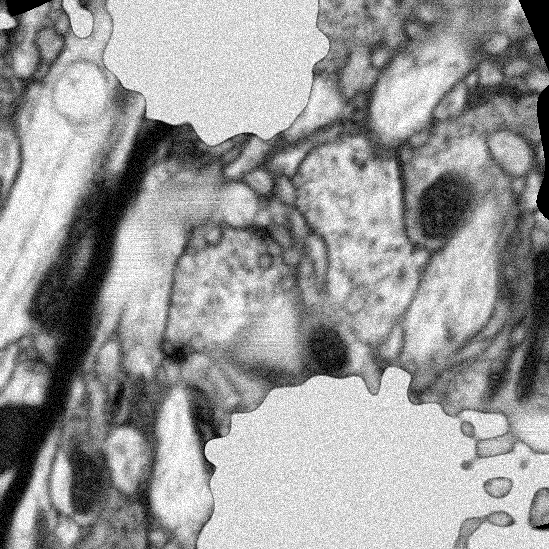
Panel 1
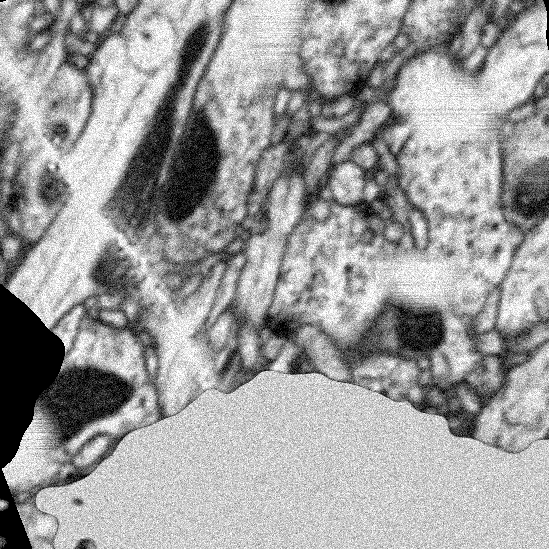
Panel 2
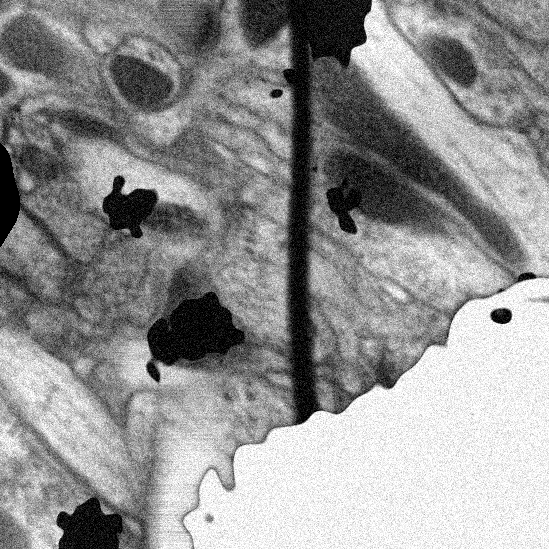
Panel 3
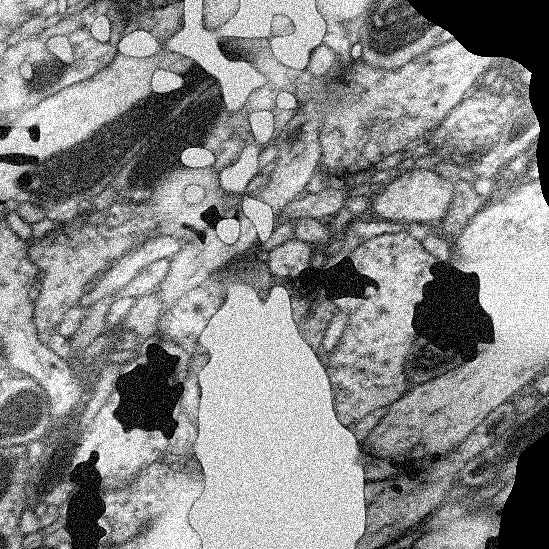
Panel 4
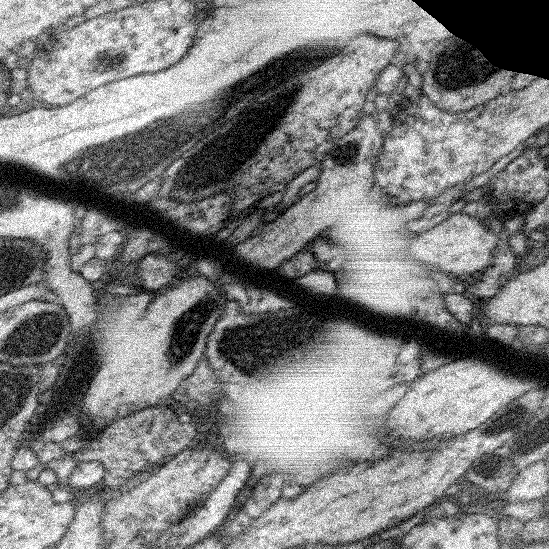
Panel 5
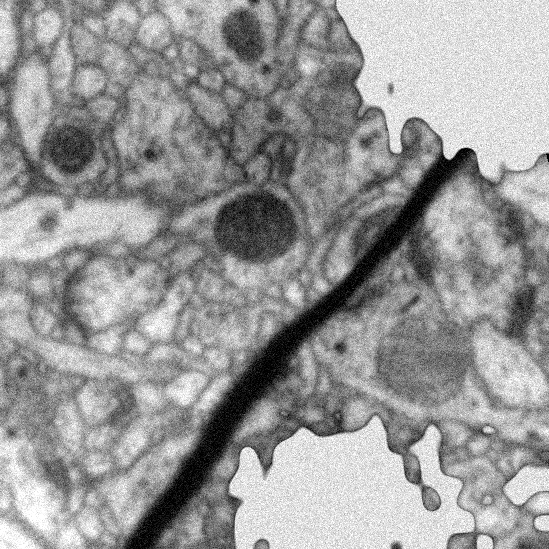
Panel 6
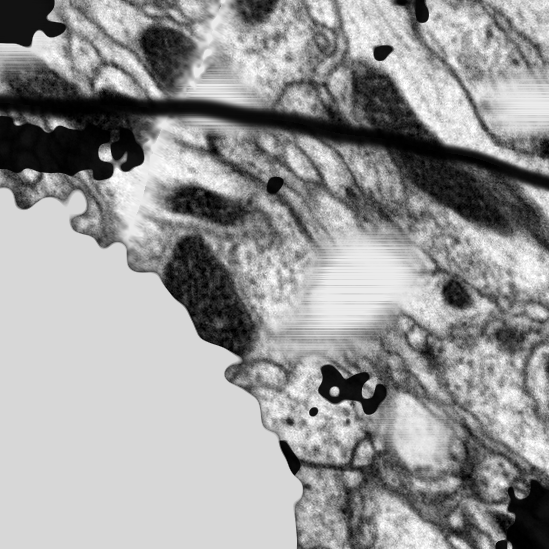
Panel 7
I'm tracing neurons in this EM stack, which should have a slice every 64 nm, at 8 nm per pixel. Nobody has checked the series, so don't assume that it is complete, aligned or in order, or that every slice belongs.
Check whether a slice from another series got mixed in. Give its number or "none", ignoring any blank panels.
6

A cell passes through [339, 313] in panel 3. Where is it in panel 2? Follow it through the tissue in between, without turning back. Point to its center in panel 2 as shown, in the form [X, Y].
[321, 157]

